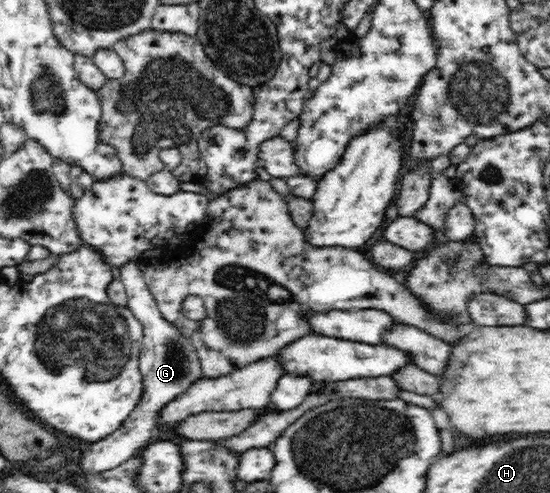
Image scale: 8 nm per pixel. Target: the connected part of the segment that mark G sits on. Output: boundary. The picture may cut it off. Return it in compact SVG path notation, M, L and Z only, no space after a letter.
M129 259L119 267L118 274L126 290L126 306L142 326L140 368L143 394L141 394L137 407L128 414L118 429L92 443L82 454L81 467L83 467L84 474L99 474L99 472L113 470L130 458L138 456L139 452L149 444L151 430L157 428L158 412L161 408L165 408L165 404L181 396L183 392L191 388L196 380L205 378L201 362L197 359L197 353L189 339L185 339L181 332L162 317L143 278L140 259Z

